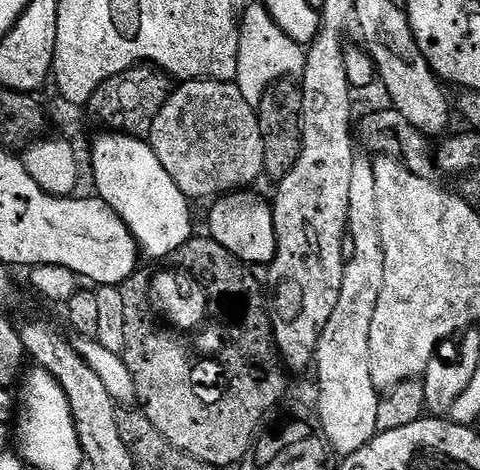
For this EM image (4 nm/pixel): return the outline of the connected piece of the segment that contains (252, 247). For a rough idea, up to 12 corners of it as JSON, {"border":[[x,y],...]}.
{"border":[[255,191],[222,194],[206,232],[244,265],[270,266],[275,210]]}

